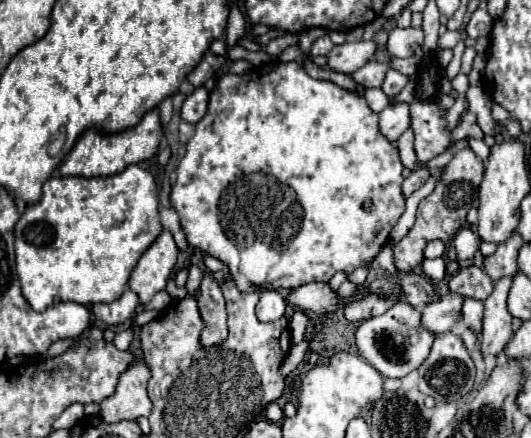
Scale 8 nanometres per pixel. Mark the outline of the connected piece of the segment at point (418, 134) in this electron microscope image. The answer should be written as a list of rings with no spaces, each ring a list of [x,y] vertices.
[[[410,103],[410,121],[414,131],[414,151],[420,163],[428,163],[436,155],[444,153],[450,145],[450,131],[446,131],[444,111],[436,103]]]

